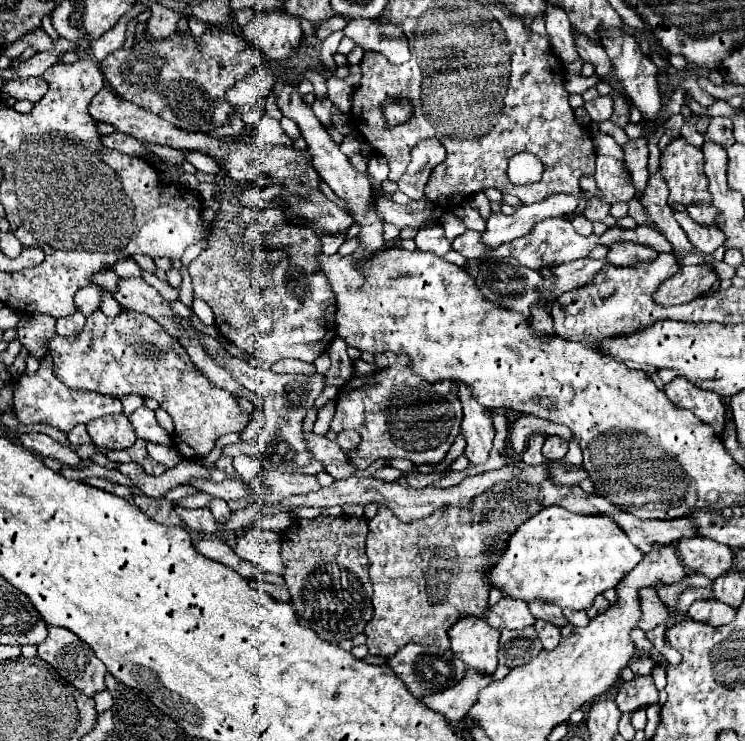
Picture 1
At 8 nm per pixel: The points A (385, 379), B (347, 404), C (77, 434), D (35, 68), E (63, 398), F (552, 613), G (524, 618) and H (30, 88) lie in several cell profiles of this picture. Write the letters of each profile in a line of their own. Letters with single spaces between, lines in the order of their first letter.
A B
C
D
E
F
G
H

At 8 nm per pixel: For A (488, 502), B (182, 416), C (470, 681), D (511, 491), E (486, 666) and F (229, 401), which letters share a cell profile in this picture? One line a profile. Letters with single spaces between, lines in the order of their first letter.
A D
B F
C
E

